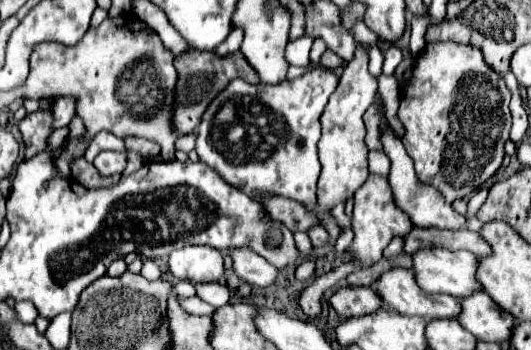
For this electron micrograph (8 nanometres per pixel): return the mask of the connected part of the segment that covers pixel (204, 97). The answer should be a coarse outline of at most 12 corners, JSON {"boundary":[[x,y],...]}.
{"boundary":[[240,52],[176,56],[172,128],[190,134],[210,100],[242,78],[260,82]]}

